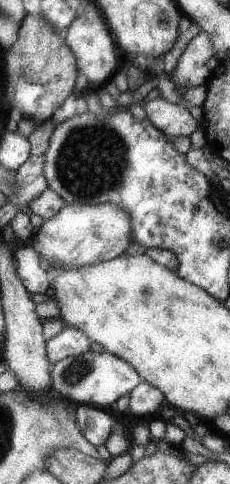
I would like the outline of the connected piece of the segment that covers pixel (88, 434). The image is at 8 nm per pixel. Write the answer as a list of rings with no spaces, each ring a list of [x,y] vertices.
[[[89,405],[74,407],[77,426],[93,446],[105,444],[111,434],[116,413],[109,409],[100,409]]]

